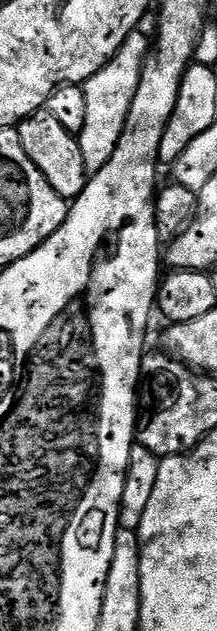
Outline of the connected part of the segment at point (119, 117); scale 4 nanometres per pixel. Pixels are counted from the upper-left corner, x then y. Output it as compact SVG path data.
M139 29L132 31L118 53L93 78L82 84L85 93L85 129L81 129L77 138L81 145L81 157L85 157L85 169L89 173L101 170L109 157L113 157L129 117L129 105L133 97L137 97L139 74L143 71L143 62L149 50L149 39L141 32Z

